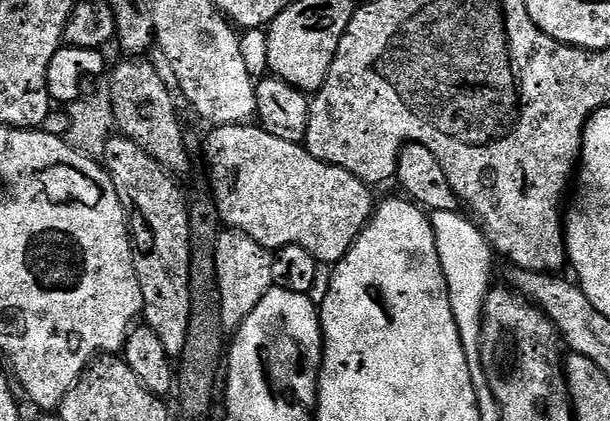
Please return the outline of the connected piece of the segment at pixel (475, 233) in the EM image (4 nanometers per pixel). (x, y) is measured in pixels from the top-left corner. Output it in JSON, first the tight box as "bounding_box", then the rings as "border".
{"bounding_box":[429,211,496,394],"border":[[[436,211],[429,215],[433,236],[436,238],[437,254],[440,255],[441,269],[448,282],[449,302],[452,303],[453,317],[464,346],[468,372],[472,377],[473,389],[479,394],[489,393],[487,374],[482,366],[482,314],[483,304],[492,286],[490,278],[496,254],[485,233],[467,216],[459,211]]]}

